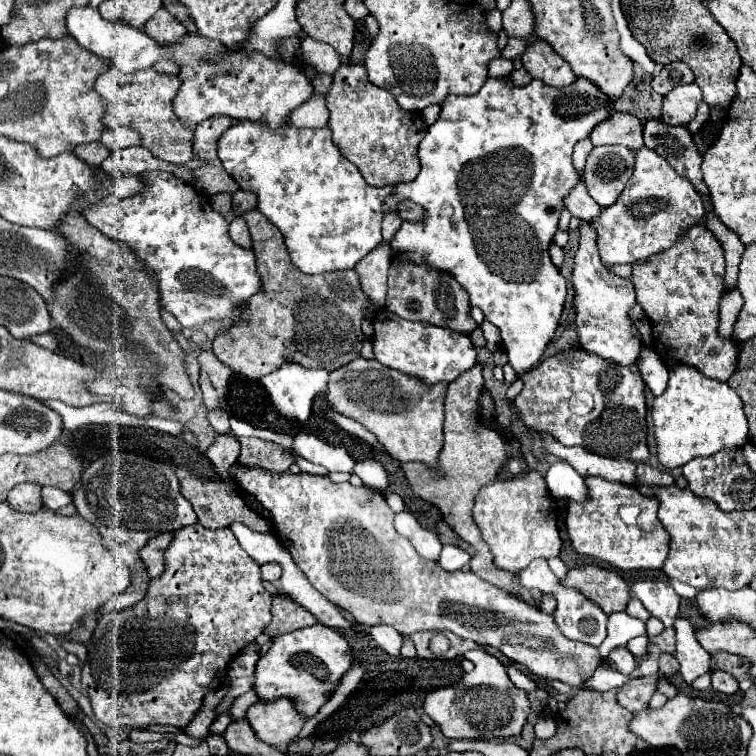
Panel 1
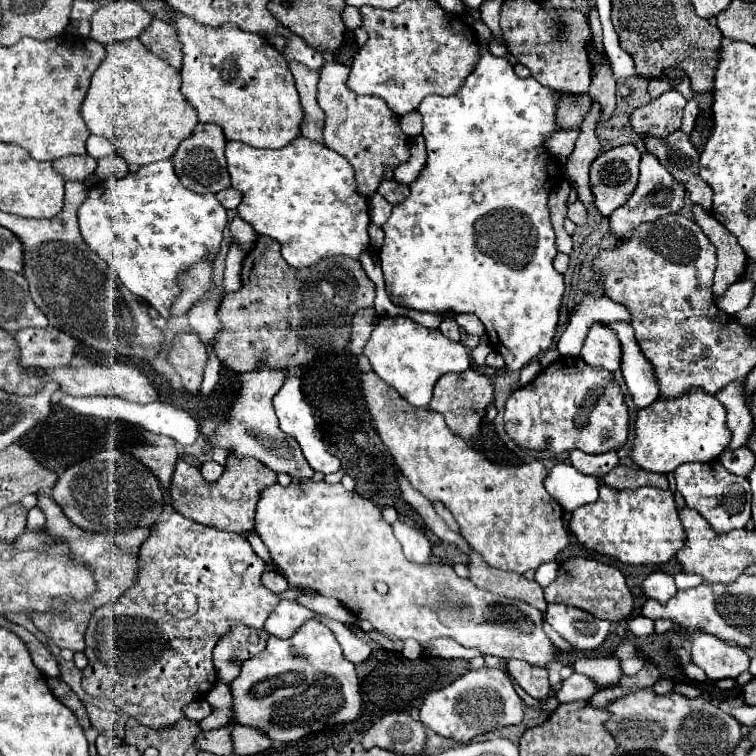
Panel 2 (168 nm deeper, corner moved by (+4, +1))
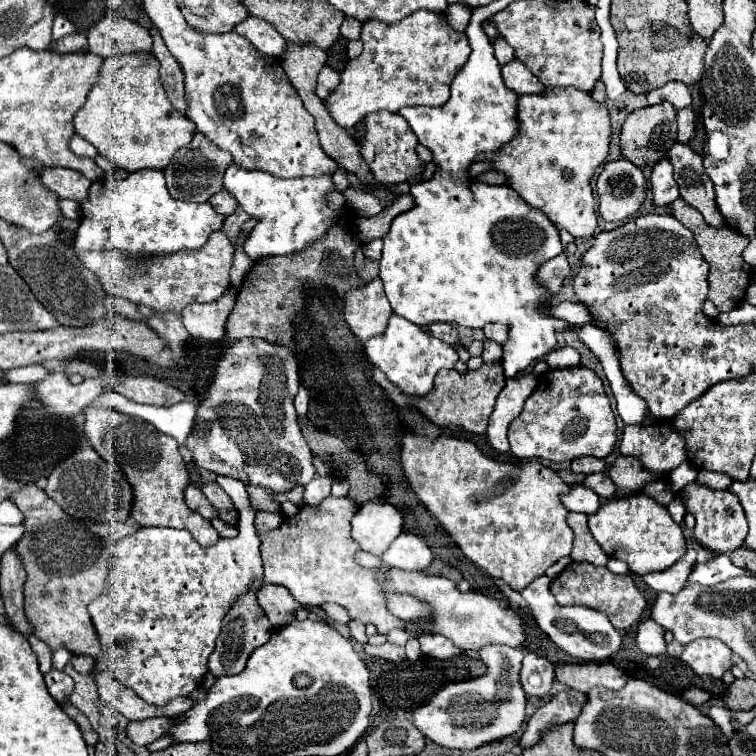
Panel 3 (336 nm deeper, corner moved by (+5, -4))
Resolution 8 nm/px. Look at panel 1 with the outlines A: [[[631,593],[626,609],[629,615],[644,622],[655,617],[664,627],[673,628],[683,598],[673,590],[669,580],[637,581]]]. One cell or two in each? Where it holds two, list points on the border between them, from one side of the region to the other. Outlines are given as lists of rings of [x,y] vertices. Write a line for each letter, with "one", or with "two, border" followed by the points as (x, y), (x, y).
A: two, border (632, 594), (638, 598), (652, 616)

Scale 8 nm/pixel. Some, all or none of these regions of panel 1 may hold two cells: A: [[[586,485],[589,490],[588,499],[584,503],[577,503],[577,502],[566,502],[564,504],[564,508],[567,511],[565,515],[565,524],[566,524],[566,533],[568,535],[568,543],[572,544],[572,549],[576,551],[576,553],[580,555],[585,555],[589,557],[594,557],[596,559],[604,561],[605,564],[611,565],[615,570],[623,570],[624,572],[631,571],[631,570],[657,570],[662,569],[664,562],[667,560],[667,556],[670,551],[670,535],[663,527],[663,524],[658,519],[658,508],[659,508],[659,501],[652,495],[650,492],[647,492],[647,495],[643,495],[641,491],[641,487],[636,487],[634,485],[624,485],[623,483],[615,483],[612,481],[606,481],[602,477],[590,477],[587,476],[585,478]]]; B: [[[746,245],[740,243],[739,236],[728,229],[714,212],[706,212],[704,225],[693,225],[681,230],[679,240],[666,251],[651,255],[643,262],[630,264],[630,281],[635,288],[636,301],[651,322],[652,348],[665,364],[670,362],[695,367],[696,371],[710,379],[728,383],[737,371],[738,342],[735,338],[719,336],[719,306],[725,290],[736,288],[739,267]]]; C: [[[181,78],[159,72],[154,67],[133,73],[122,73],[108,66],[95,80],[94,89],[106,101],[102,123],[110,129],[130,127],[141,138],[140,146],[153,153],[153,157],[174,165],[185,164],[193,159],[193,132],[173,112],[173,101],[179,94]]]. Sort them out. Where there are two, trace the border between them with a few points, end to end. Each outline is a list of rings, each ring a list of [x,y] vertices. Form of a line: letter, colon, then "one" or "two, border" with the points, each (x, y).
A: one
B: two, border (703, 226), (714, 236), (722, 248), (725, 262), (723, 286), (726, 289)
C: one

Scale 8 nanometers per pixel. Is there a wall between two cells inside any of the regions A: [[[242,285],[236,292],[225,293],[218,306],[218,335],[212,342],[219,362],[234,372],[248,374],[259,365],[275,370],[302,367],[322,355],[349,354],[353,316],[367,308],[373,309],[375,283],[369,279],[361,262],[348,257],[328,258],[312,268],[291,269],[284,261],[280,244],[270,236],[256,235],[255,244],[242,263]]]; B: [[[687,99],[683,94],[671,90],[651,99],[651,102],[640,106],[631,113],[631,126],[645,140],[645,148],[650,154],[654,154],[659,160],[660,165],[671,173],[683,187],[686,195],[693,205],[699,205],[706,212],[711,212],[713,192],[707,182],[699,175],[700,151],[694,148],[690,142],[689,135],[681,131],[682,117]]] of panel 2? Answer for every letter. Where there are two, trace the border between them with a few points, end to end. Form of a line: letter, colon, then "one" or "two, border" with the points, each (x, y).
A: one
B: two, border (680, 129), (673, 130), (664, 137), (651, 136), (649, 134), (643, 137)

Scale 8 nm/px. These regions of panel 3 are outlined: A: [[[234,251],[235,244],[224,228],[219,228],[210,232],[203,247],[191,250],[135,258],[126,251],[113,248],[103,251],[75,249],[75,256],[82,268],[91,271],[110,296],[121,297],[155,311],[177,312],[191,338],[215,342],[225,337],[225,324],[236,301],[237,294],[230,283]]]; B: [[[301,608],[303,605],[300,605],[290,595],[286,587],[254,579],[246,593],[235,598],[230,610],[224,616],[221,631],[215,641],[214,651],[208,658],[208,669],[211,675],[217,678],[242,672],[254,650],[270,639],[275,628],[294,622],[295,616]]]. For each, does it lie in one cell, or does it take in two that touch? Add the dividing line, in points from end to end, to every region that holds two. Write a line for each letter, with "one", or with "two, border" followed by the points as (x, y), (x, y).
A: two, border (230, 288), (220, 298), (212, 302), (192, 302), (186, 305), (179, 313)
B: two, border (265, 583), (256, 595), (257, 603), (274, 628)

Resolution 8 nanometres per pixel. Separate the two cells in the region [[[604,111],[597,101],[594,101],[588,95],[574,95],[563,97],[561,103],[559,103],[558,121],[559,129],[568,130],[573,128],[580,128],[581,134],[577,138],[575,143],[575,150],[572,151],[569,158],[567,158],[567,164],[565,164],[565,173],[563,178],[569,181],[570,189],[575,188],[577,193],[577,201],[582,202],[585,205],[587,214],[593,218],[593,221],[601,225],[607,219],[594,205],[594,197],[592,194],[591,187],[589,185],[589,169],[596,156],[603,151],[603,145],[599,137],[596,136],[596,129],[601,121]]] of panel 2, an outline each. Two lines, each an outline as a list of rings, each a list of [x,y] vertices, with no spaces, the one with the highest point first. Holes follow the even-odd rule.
[[[574,95],[563,97],[559,103],[559,129],[568,130],[581,127],[583,117],[593,99],[588,95]]]
[[[593,100],[590,108],[587,109],[587,114],[583,117],[582,125],[579,127],[581,134],[575,143],[575,150],[567,158],[563,174],[563,178],[569,181],[570,189],[577,190],[577,201],[585,205],[587,214],[598,225],[603,224],[607,218],[601,215],[594,205],[594,197],[589,185],[589,169],[593,159],[603,151],[603,145],[596,136],[596,129],[603,114],[603,107]]]

